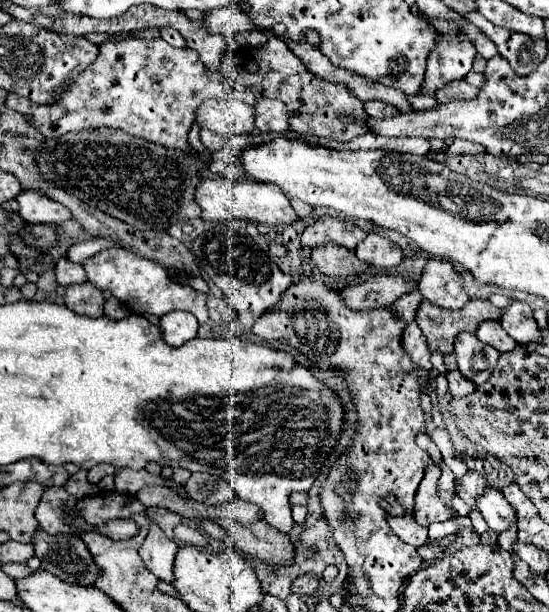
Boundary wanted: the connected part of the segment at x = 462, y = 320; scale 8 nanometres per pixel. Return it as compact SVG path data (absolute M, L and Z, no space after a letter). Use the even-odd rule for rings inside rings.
M473 298L461 310L447 310L431 302L423 302L417 312L417 324L427 336L429 350L443 354L453 352L453 340L459 332L475 334L485 320L501 320L503 308L495 308L489 300Z

